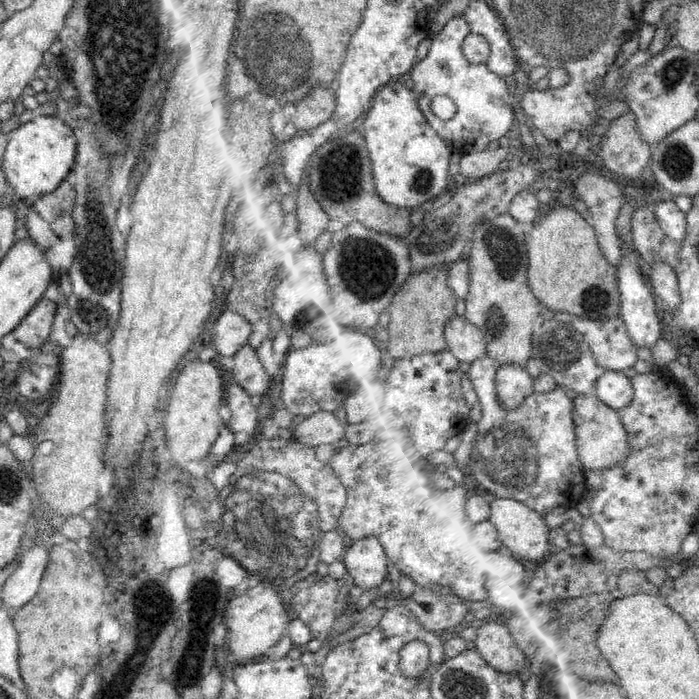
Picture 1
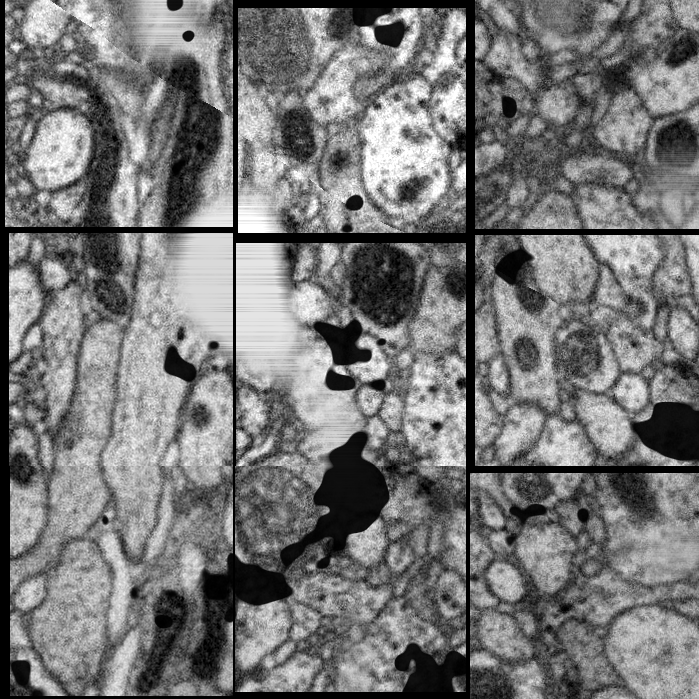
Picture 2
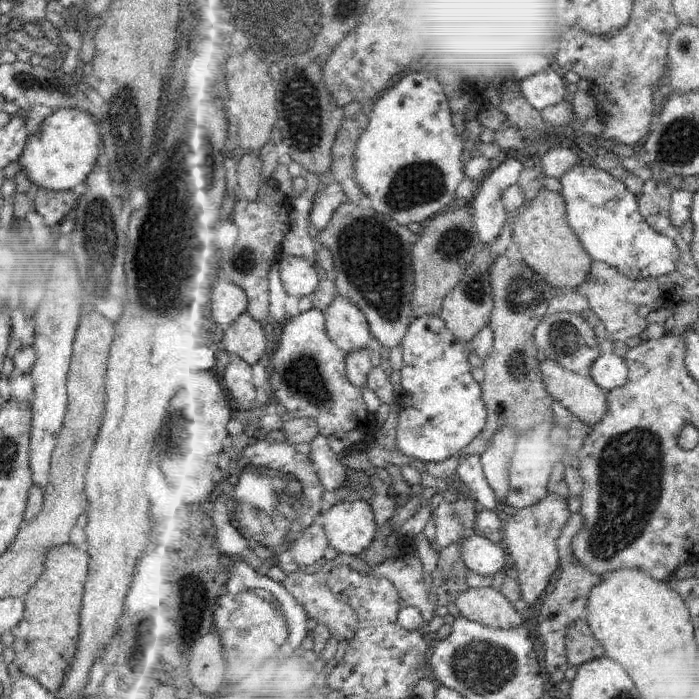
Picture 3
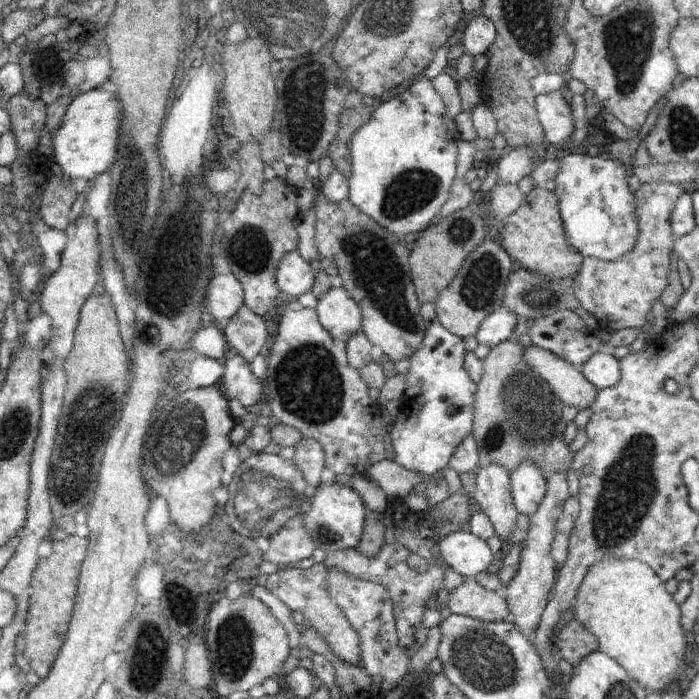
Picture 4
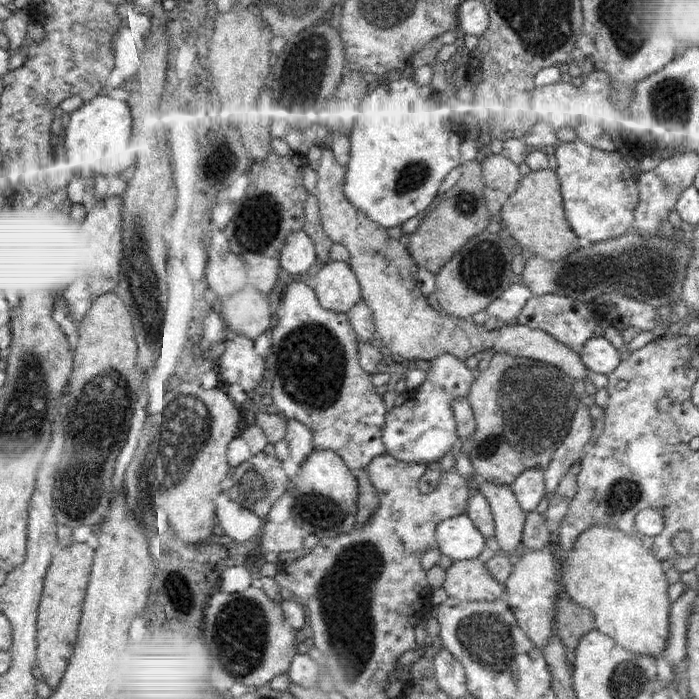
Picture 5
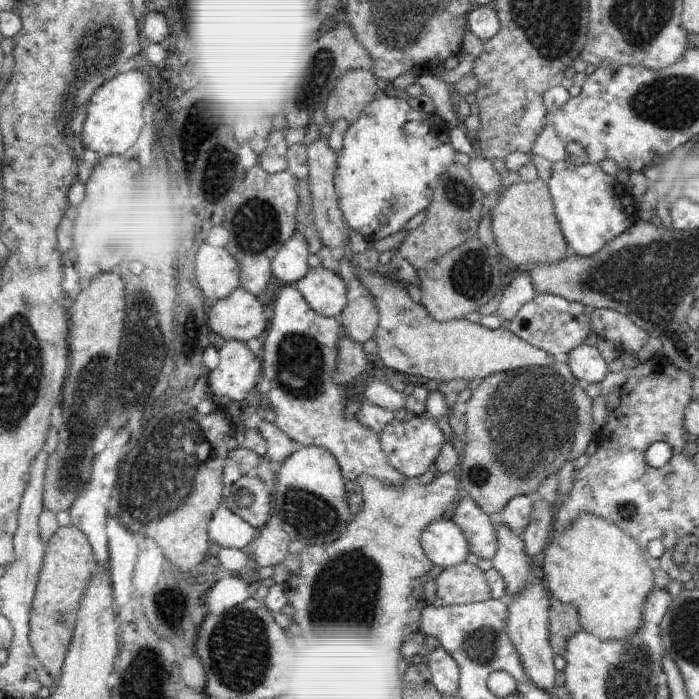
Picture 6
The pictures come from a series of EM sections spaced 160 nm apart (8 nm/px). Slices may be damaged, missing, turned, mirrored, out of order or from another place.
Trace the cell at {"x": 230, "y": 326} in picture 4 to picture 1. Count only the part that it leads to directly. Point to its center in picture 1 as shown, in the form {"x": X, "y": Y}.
{"x": 244, "y": 368}

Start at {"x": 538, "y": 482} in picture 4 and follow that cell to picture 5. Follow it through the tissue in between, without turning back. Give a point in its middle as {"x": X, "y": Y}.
{"x": 529, "y": 488}

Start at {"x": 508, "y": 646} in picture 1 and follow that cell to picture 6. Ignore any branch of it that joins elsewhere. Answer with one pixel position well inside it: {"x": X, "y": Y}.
{"x": 464, "y": 584}

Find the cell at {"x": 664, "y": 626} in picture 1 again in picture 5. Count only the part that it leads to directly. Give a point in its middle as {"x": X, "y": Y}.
{"x": 612, "y": 574}

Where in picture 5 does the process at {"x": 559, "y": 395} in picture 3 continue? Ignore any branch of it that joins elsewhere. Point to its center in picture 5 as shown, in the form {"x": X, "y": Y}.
{"x": 408, "y": 326}

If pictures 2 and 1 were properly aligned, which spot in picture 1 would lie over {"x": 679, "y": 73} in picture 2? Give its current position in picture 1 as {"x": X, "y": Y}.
{"x": 677, "y": 77}

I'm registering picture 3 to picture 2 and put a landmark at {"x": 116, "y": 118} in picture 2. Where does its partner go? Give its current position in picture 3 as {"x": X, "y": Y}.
{"x": 100, "y": 125}

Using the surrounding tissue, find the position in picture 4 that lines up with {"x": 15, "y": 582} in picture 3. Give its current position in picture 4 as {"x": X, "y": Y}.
{"x": 16, "y": 576}

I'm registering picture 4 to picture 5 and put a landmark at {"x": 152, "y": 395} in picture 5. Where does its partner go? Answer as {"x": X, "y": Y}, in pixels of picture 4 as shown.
{"x": 145, "y": 383}

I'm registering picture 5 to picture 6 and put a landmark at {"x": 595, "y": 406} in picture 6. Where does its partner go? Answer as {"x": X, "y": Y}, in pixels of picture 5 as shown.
{"x": 599, "y": 394}

